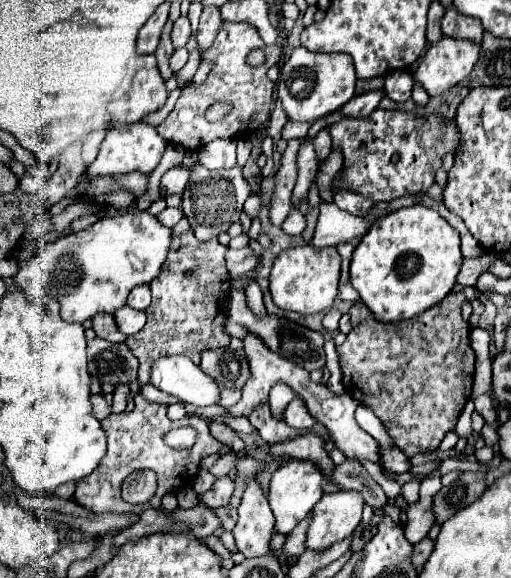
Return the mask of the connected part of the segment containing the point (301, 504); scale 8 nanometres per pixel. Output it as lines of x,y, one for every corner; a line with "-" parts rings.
296,459
296,461
282,465
278,471
274,471
272,481
270,481
268,501
276,517
276,527
274,527
276,533
288,535
312,511
312,507
320,501
320,497
322,497
322,475
312,461

